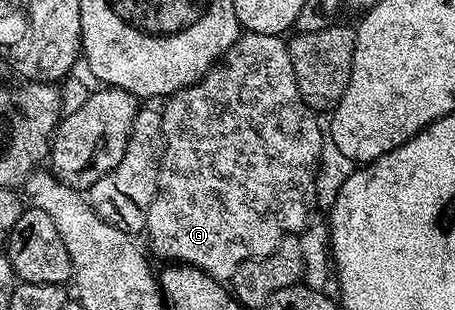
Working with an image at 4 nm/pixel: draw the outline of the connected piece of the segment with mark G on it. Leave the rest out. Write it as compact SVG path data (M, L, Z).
M244 32L239 36L233 44L224 51L223 56L204 73L200 79L196 80L186 88L180 88L176 92L173 92L171 96L167 97L163 101L162 111L160 113L162 118L162 130L166 134L164 137L164 157L160 163L160 177L158 178L158 190L156 191L156 197L154 202L150 202L150 210L148 211L148 226L146 229L146 237L152 243L152 248L161 256L162 259L168 260L164 262L179 262L181 265L189 268L197 268L198 270L205 272L207 276L212 276L216 280L221 282L231 281L234 270L238 270L238 266L242 266L242 262L247 260L258 260L261 256L269 256L270 253L276 251L280 247L280 243L283 242L286 236L293 234L300 234L300 231L304 228L304 223L308 220L308 200L310 204L310 193L314 188L314 169L318 164L318 157L322 148L322 142L326 138L325 133L320 133L320 124L318 121L317 113L313 112L310 106L306 106L306 102L302 102L302 94L298 90L296 85L296 79L294 78L294 66L290 62L290 50L288 49L288 40L284 36L271 36L270 34L258 34L257 32Z

